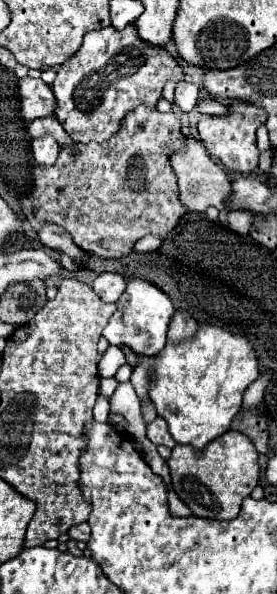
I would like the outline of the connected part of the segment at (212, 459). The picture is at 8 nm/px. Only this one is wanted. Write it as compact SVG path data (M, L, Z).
M227 431L215 441L211 441L203 455L195 455L193 449L177 445L173 449L169 463L171 485L179 499L201 519L233 519L241 509L241 501L251 495L259 483L259 463L257 449L251 445L249 437L239 431Z

